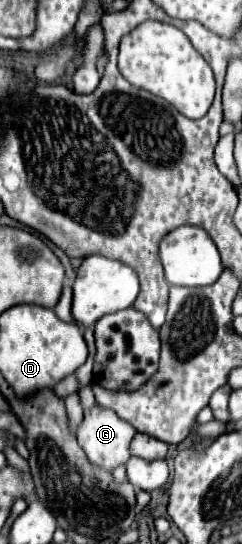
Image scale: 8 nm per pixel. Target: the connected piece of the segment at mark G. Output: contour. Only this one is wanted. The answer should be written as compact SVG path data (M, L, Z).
M94 405L84 411L76 435L88 459L112 471L130 459L128 445L136 435L136 429L128 421L122 421L112 409Z

